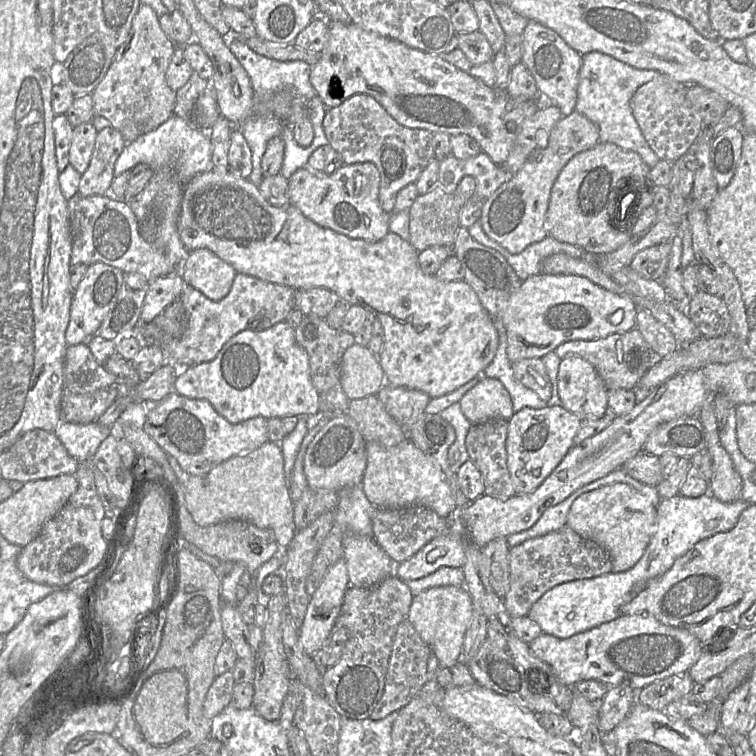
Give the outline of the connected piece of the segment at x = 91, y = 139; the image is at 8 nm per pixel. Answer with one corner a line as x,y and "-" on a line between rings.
91,121
80,124
73,129
69,164
81,175
89,165
97,133

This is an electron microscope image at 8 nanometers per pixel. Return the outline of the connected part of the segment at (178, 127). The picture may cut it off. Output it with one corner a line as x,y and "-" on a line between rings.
174,114
155,130
126,143
114,165
114,177
131,171
138,164
146,164
153,171
159,166
170,166
179,180
188,183
193,177
214,168
212,162
212,143
207,133

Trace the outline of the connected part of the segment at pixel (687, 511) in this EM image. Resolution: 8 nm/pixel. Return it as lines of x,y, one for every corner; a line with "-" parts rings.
677,494
667,499
661,499
656,507
657,520
650,542
642,557
632,568
624,572
615,573
611,571
594,578
573,580
557,585
548,590
532,605
527,617
535,621
541,627
543,633
560,639
569,638
618,618
622,615
622,607
634,599
647,582
666,573
674,562
686,554
697,542
733,529
741,513
750,505
742,499
731,503
722,503
711,494
699,497

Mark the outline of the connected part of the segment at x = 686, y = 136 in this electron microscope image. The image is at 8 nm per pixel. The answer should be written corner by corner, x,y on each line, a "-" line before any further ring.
659,74
640,86
630,100
633,116
650,148
662,160
673,163
692,148
702,130
702,122
686,100
687,86

